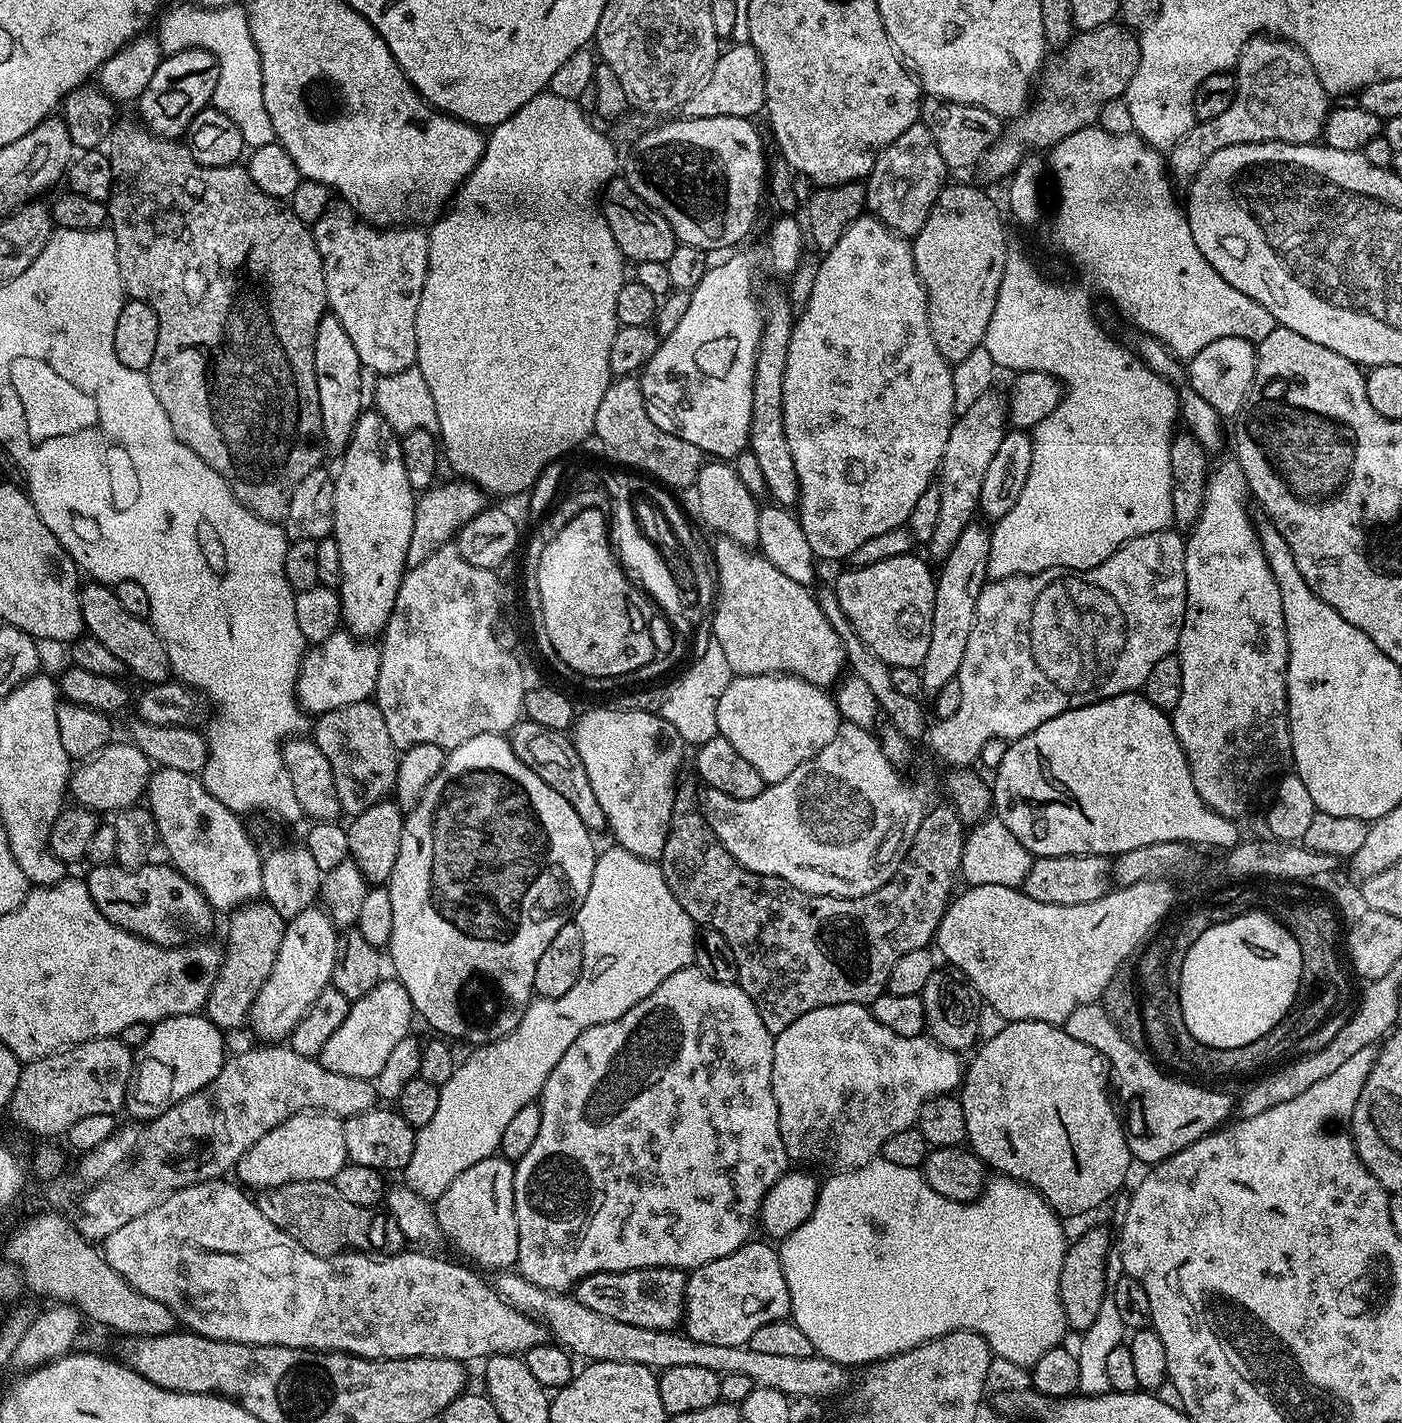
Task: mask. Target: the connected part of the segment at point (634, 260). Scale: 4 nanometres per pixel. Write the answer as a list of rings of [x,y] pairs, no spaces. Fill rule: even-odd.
[[[609,179],[602,192],[602,211],[610,226],[610,234],[614,234],[614,242],[618,242],[618,250],[624,255],[625,261],[633,265],[642,262],[667,262],[670,254],[678,251],[678,241],[670,222],[662,218],[657,208],[642,202],[642,198],[638,198],[638,194],[630,190],[627,180]]]

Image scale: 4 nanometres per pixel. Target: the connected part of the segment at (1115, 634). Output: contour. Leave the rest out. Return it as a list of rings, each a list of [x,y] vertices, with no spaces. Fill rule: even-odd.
[[[1176,530],[1142,534],[1138,538],[1127,540],[1114,554],[1110,554],[1110,558],[1106,558],[1106,562],[1088,568],[1085,572],[1051,568],[1042,570],[1034,576],[1007,576],[1005,580],[985,583],[982,594],[978,594],[974,630],[970,630],[970,638],[966,642],[966,655],[962,658],[962,666],[958,673],[964,703],[964,724],[980,724],[980,740],[985,742],[990,742],[990,738],[1011,742],[1038,730],[1042,722],[1050,722],[1050,718],[1058,718],[1058,714],[1066,710],[1096,704],[1100,700],[1109,700],[1118,694],[1143,689],[1150,669],[1157,662],[1162,662],[1162,658],[1175,653],[1178,638],[1182,634],[1182,622],[1186,618],[1185,543],[1185,537],[1179,536]]]

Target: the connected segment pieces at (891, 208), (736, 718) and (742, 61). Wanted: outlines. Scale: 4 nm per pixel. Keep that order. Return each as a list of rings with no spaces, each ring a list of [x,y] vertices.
[[[917,122],[898,134],[898,138],[894,138],[894,142],[878,154],[864,184],[867,211],[881,220],[891,232],[914,238],[922,226],[926,226],[926,218],[938,194],[946,186],[947,176],[950,176],[950,170],[946,162],[942,162],[938,142],[934,142],[934,137],[924,124]]]
[[[773,674],[770,676],[736,676],[726,686],[722,698],[718,698],[718,733],[762,774],[765,785],[777,784],[790,774],[790,770],[798,770],[802,762],[814,758],[822,746],[826,746],[838,734],[842,717],[836,707],[837,701],[828,696],[816,684],[811,684],[800,674]]]
[[[747,42],[725,47],[716,59],[714,70],[700,84],[700,88],[687,102],[686,112],[691,118],[718,118],[742,116],[756,118],[764,112],[764,67],[758,50]]]

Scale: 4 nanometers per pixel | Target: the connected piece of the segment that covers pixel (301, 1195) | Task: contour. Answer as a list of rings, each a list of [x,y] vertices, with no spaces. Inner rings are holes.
[[[331,1180],[290,1182],[277,1188],[266,1188],[255,1201],[274,1226],[319,1256],[337,1256],[345,1249],[368,1252],[371,1244],[380,1244],[384,1240],[384,1224],[376,1220],[377,1213],[366,1206],[354,1206],[354,1202],[348,1201]]]

